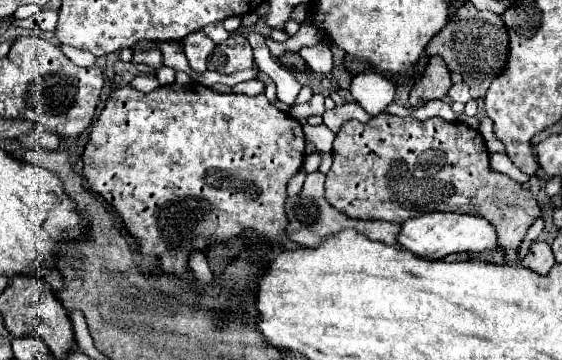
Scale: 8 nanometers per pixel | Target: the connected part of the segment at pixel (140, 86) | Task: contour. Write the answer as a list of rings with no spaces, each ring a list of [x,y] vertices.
[[[138,75],[138,77],[134,77],[134,79],[130,81],[130,87],[138,89],[138,91],[142,91],[142,93],[150,93],[150,91],[154,91],[158,85],[160,85],[158,79],[156,79],[156,77],[150,77],[150,75]]]

